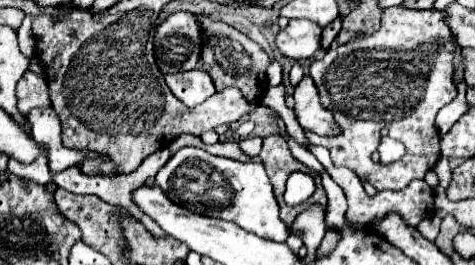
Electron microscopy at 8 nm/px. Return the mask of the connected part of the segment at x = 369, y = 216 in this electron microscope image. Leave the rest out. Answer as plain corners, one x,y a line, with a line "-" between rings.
311,145
311,153
321,161
321,165
327,169
327,173
331,175
331,179
345,191
345,197
347,197
347,203
349,203
349,209
347,209
347,219
351,223
361,223
361,225
369,225
373,219
381,219
385,217
387,213
391,211
397,211
407,225
411,227
417,227
425,217
433,215
433,189
425,183
425,181
413,181
409,187
405,189
399,189
399,191
379,191
377,195
369,197
365,191
363,191
363,185
361,185
361,179
357,177
357,173
345,169
345,167
335,167
331,157
329,157
329,151
325,151
323,147
315,147

